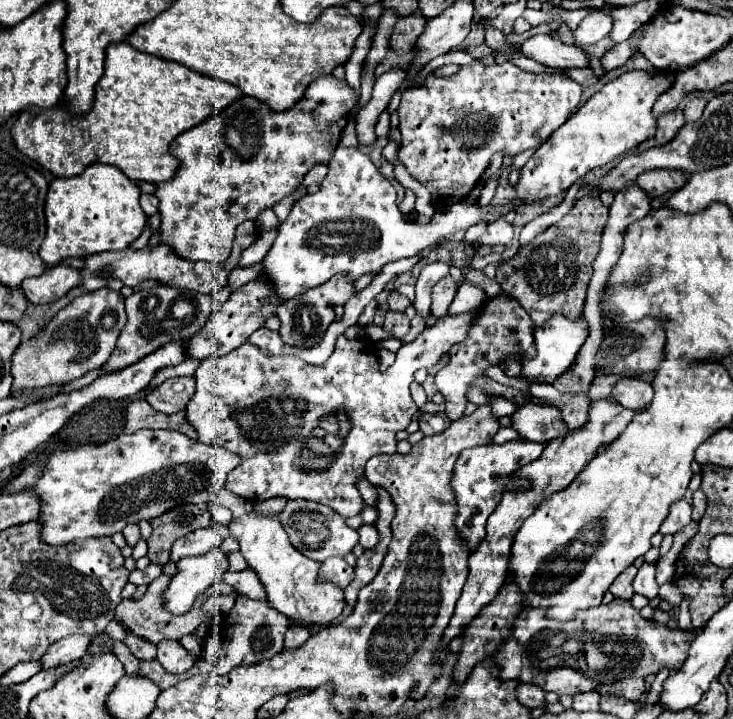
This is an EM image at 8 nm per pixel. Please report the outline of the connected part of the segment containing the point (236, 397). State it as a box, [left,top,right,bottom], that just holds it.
[184,309,478,519]

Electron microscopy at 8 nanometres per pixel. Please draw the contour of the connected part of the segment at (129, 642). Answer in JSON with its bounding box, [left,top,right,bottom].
[124,635,156,661]

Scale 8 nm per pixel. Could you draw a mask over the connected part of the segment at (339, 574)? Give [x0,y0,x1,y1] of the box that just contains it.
[322,557,354,589]

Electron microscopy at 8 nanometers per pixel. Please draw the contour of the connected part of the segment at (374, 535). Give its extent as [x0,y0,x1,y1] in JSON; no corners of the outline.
[358,525,378,549]

